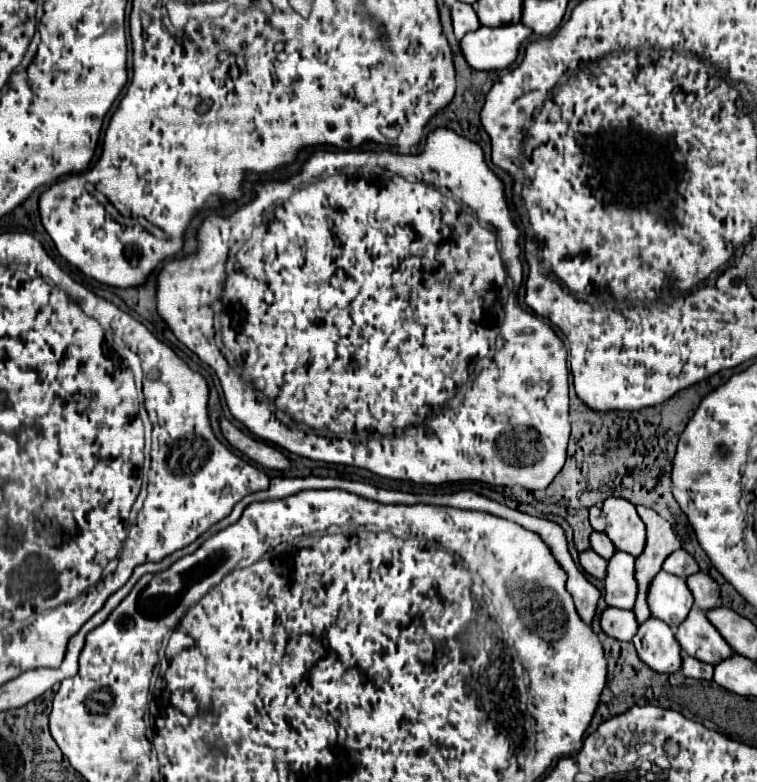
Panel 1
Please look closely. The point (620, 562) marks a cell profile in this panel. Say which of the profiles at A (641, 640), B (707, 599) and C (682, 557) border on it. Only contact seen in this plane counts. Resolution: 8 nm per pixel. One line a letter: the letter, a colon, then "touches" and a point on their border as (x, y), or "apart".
A: apart
B: apart
C: apart

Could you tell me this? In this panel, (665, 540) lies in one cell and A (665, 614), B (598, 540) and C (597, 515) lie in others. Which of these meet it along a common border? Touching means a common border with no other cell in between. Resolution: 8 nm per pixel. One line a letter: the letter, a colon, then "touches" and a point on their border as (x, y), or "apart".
A: touches (648, 593)
B: apart
C: touches (645, 530)

